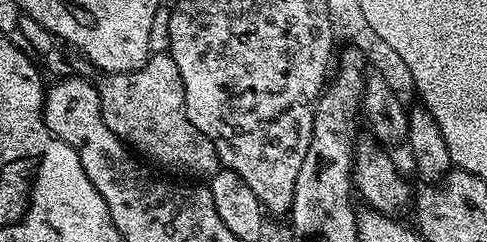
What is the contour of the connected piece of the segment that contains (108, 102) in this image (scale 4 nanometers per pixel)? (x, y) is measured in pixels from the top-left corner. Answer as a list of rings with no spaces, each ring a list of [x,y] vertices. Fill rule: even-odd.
[[[167,51],[158,52],[138,70],[109,72],[95,81],[102,118],[137,157],[153,160],[176,172],[211,178],[222,167],[214,142],[210,142],[210,138],[206,138],[186,114],[186,94],[182,74],[178,74],[178,62],[174,62]]]

